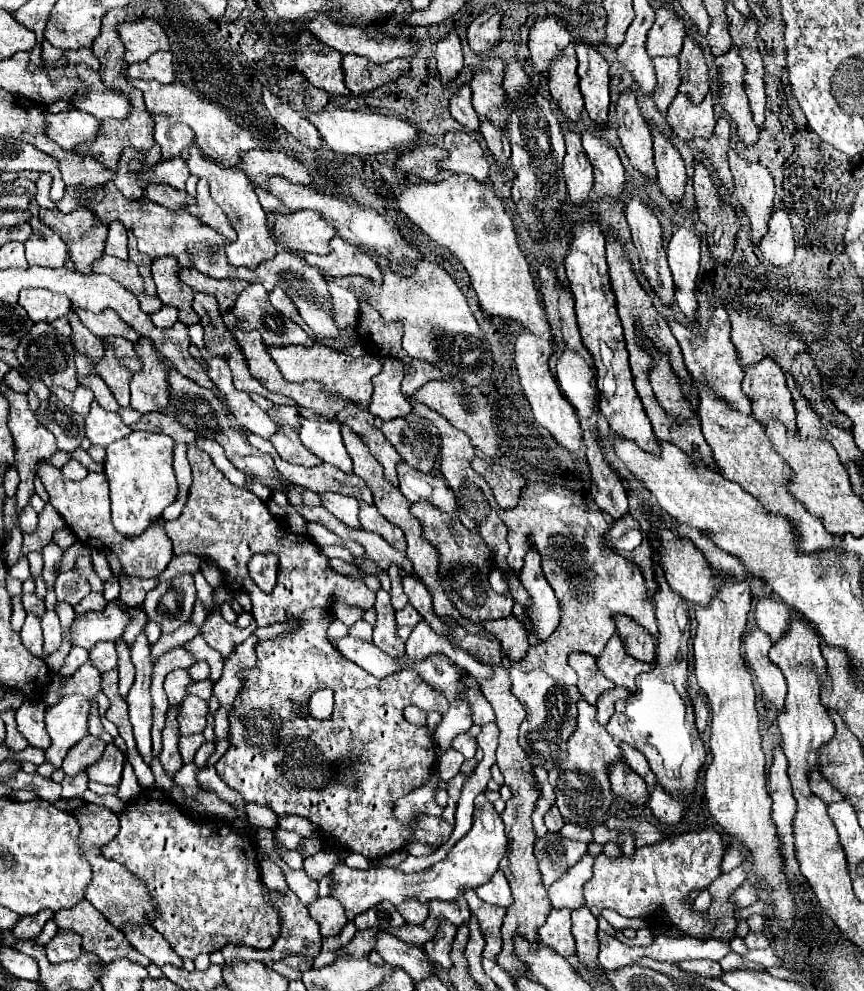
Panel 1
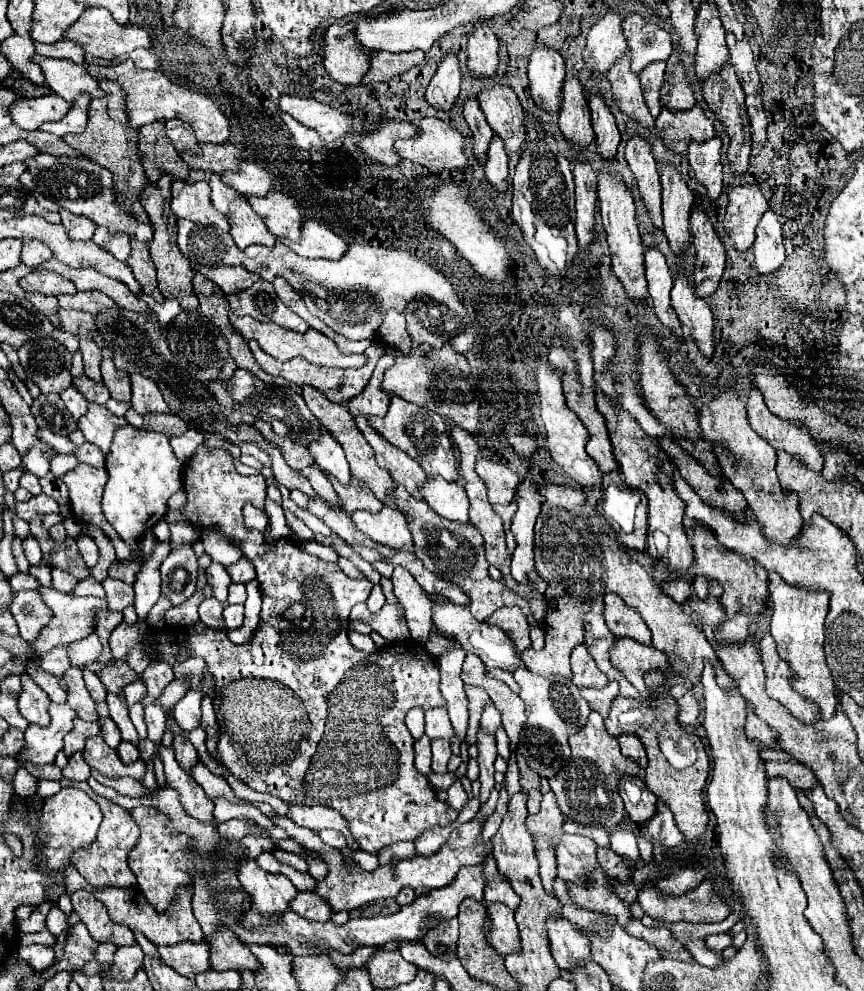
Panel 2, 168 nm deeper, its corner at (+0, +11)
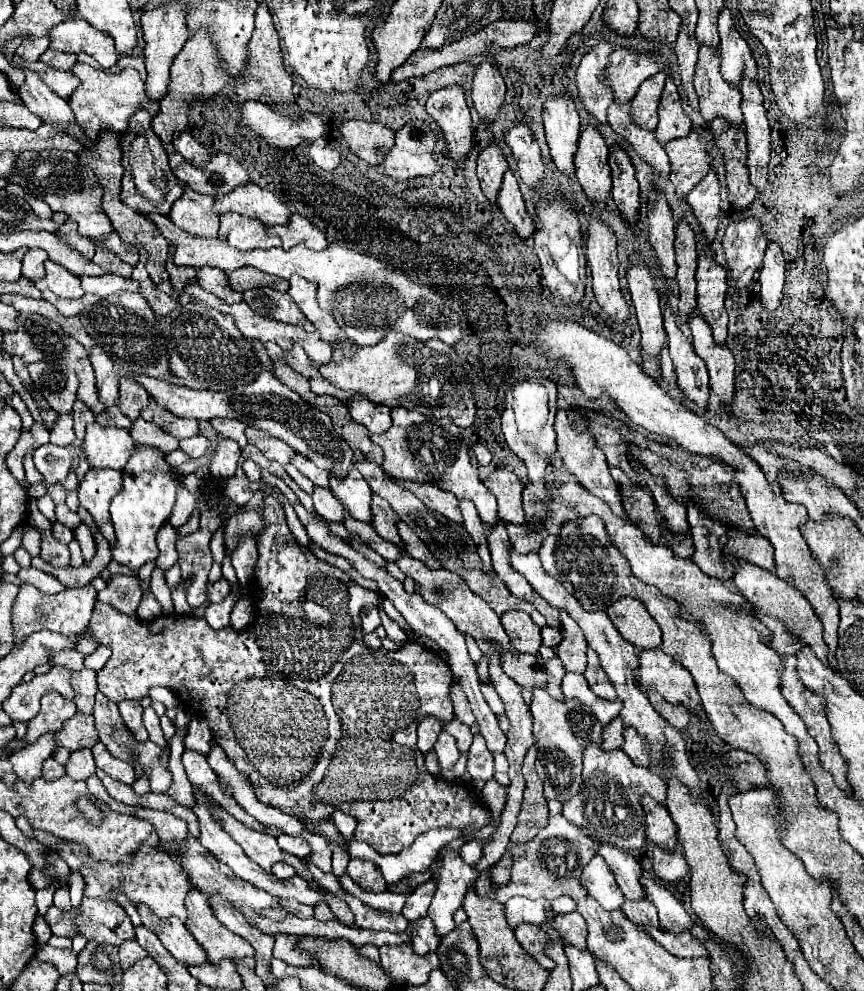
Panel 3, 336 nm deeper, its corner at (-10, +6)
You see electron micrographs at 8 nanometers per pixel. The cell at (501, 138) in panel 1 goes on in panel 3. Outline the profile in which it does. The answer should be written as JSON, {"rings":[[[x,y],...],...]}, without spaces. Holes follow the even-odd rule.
{"rings":[[[513,170],[505,172],[497,202],[499,202],[501,212],[515,226],[515,230],[517,230],[517,234],[521,238],[527,238],[527,236],[533,234],[535,224],[529,218],[529,214],[525,212],[525,204],[523,204],[523,198],[521,198],[521,192],[519,192],[519,186],[517,186],[517,178],[515,178]]]}

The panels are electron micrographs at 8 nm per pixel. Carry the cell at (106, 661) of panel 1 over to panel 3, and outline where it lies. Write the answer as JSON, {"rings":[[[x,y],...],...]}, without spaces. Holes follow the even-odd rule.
{"rings":[[[63,650],[63,652],[55,654],[53,664],[67,666],[71,670],[83,670],[83,660],[85,660],[85,654],[81,654],[81,652],[77,652],[77,650]]]}

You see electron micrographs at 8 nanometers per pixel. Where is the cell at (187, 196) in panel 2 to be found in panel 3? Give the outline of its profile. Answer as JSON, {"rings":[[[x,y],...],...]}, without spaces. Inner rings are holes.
{"rings":[[[185,190],[183,196],[173,204],[169,218],[183,230],[205,236],[205,238],[215,238],[219,236],[219,216],[213,210],[215,198],[213,196],[203,196],[197,194],[195,190]]]}

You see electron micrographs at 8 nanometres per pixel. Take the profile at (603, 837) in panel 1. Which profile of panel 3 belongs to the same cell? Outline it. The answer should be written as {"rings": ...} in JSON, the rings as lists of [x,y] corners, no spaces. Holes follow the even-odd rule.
{"rings":[[[641,870],[641,882],[645,886],[645,894],[651,898],[651,902],[655,904],[659,912],[659,922],[661,922],[663,932],[683,934],[687,932],[687,928],[695,924],[693,916],[685,912],[685,908],[679,904],[673,892],[667,890],[663,884],[659,884],[651,872]]]}

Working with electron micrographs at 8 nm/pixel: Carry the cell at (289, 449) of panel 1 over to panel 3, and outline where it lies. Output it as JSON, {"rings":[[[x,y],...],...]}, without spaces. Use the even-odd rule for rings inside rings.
{"rings":[[[249,426],[245,434],[247,434],[249,444],[257,446],[269,460],[275,460],[281,466],[287,466],[291,462],[291,458],[295,456],[295,450],[291,450],[285,442],[281,442],[277,438],[271,438],[265,430],[259,430],[255,426]]]}

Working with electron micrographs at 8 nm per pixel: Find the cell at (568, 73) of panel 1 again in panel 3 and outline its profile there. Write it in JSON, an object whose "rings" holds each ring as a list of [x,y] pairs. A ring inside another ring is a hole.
{"rings":[[[583,124],[573,162],[579,184],[587,198],[595,202],[605,202],[611,192],[611,168],[607,164],[607,154],[609,146],[601,132],[591,124]]]}

